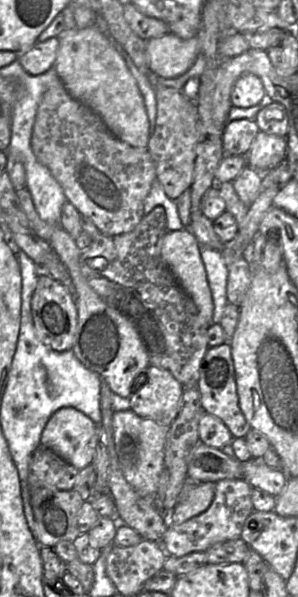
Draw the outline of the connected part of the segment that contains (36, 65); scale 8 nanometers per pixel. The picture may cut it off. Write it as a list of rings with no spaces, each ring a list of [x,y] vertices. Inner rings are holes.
[[[58,37],[37,42],[23,54],[19,61],[23,69],[31,75],[40,75],[54,66],[59,48]]]

